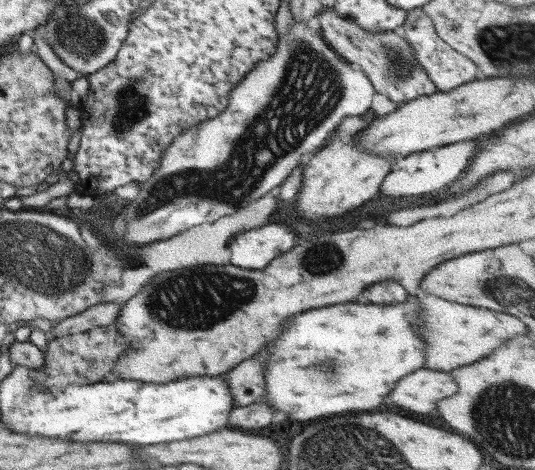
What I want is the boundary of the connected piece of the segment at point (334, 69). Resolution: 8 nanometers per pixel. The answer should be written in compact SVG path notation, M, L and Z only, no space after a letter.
M294 22L292 28L287 33L278 36L278 42L276 43L276 52L265 61L260 61L245 78L243 82L235 86L230 92L229 106L225 108L217 117L202 121L189 129L184 129L175 142L171 144L165 151L162 152L162 160L160 166L153 172L153 175L145 182L143 182L143 188L140 189L139 197L135 201L131 201L129 205L124 207L120 213L114 216L123 215L129 222L127 230L123 233L123 238L117 240L110 245L120 250L119 255L124 254L124 250L128 248L141 247L145 244L150 244L159 240L164 240L178 233L187 231L188 229L200 226L201 224L210 224L221 220L225 216L233 215L239 212L242 208L250 205L252 201L263 197L266 193L269 193L273 187L277 187L280 183L284 183L292 172L292 169L301 161L301 158L309 152L318 151L324 145L329 142L329 139L334 134L335 129L341 123L341 119L345 115L363 115L366 111L371 109L373 103L373 95L375 95L375 88L367 75L357 68L348 63L343 57L337 55L324 41L320 33L314 33L311 28L307 26L305 22Z

